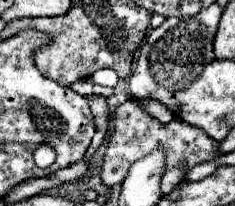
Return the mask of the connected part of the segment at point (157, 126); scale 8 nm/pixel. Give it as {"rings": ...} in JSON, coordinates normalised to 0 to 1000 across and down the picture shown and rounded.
{"rings":[[[553,485],[553,495],[528,495],[494,524],[485,631],[460,680],[460,738],[451,738],[443,796],[434,796],[434,883],[468,913],[502,903],[528,874],[528,854],[545,845],[545,816],[587,767],[621,757],[630,738],[647,738],[672,709],[698,709],[715,728],[715,796],[723,806],[757,806],[774,777],[800,777],[800,816],[817,816],[851,786],[911,777],[919,728],[928,728],[928,689],[902,680],[885,650],[868,650],[868,631],[826,621],[757,573],[740,573],[723,602],[689,602],[681,583],[638,563],[596,495]]]}

